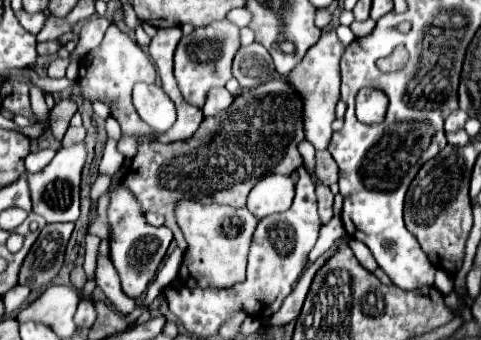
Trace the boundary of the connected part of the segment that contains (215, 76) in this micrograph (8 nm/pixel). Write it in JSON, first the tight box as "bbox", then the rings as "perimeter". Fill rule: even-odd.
{"bbox":[174,18,240,108],"perimeter":[[[226,18],[216,20],[206,28],[196,28],[188,36],[182,36],[174,54],[174,76],[178,80],[180,92],[186,98],[186,102],[200,108],[206,100],[206,92],[212,86],[224,86],[232,78],[230,66],[238,48],[240,48],[240,30],[238,26],[230,24]]]}

